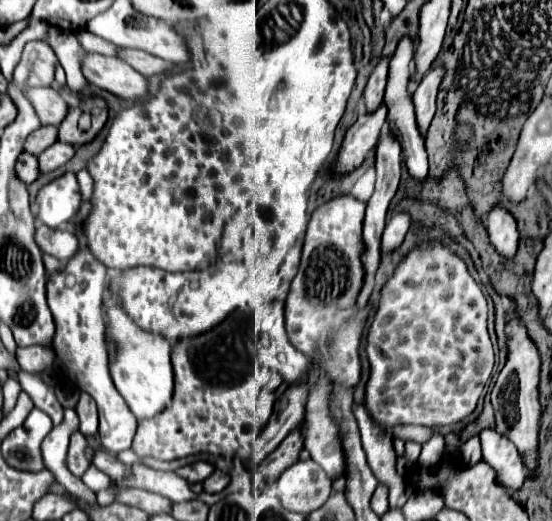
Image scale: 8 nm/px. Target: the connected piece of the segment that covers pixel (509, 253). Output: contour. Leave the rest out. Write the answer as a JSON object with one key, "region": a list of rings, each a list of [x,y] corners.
{"region":[[[497,204],[487,216],[487,230],[489,230],[491,244],[505,258],[513,258],[513,254],[517,252],[517,242],[519,242],[519,230],[517,230],[515,216]]]}

